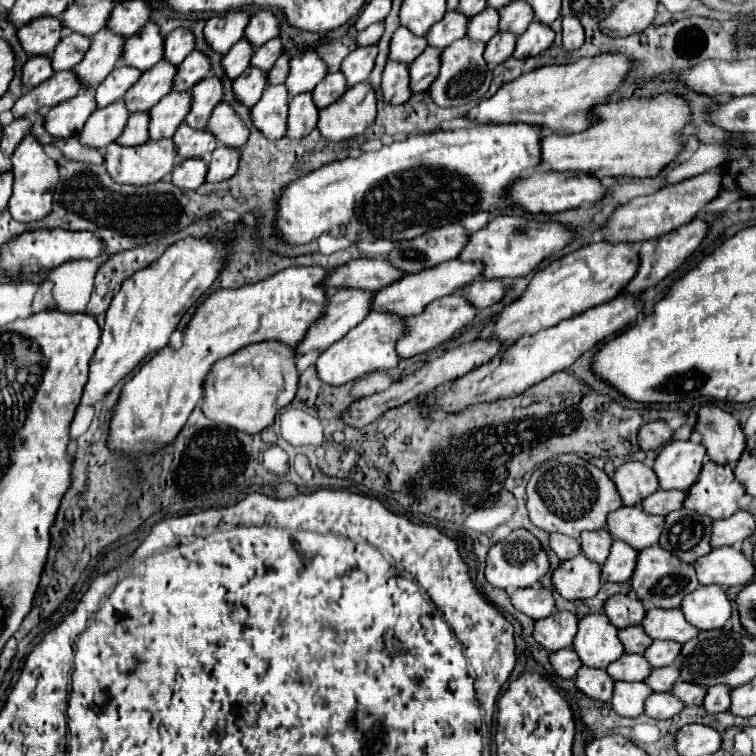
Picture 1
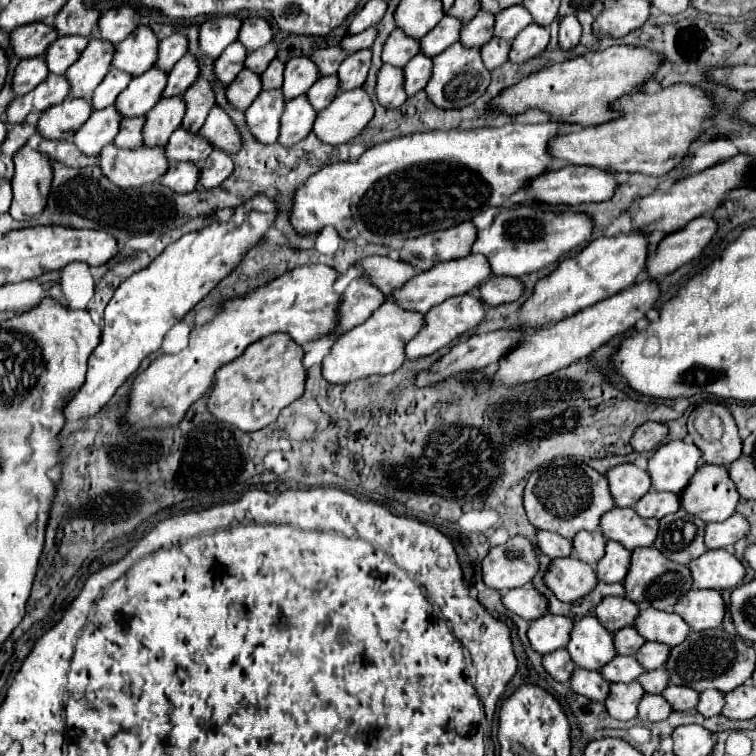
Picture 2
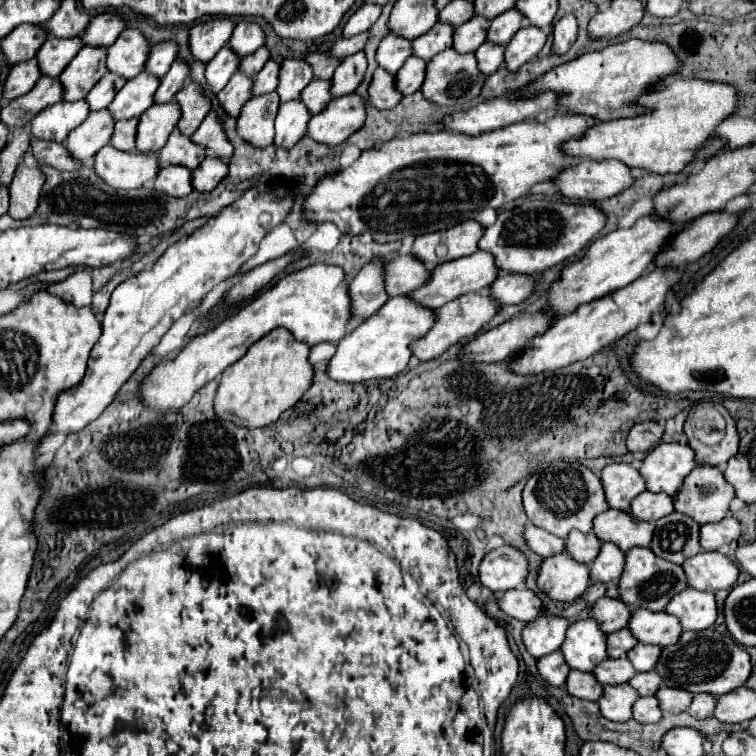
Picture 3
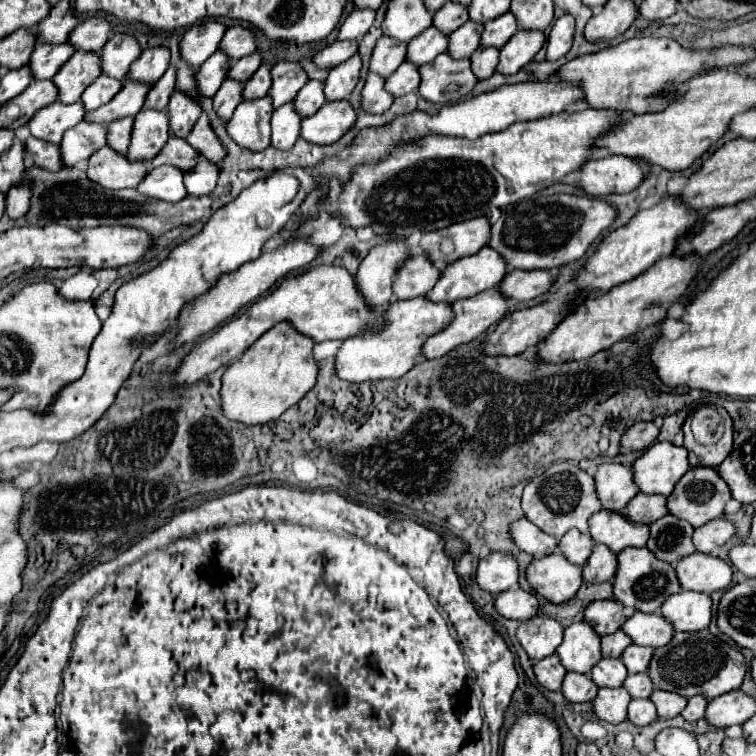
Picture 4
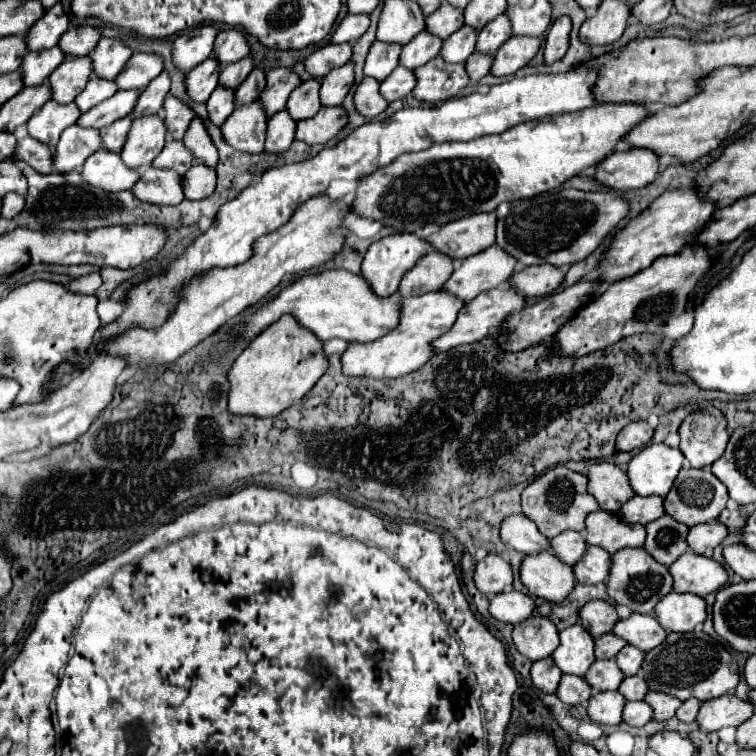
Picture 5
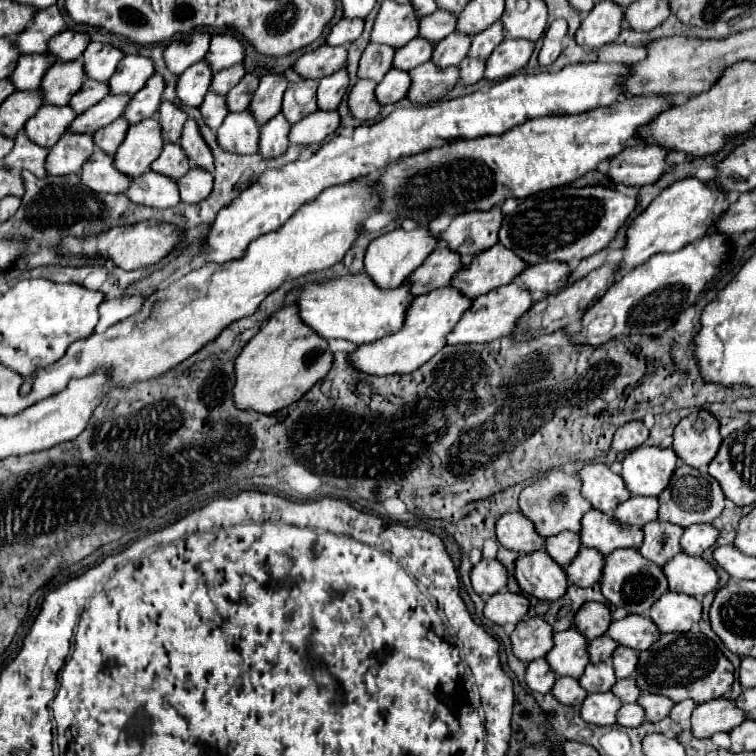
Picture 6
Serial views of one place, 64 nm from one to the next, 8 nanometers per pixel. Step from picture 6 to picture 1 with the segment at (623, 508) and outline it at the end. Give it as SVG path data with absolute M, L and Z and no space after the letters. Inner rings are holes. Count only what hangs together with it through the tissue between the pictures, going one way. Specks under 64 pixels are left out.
M656 490L646 500L642 500L640 506L646 514L666 516L668 512L680 510L680 506L684 504L684 496L686 496L686 492L682 492L682 490Z

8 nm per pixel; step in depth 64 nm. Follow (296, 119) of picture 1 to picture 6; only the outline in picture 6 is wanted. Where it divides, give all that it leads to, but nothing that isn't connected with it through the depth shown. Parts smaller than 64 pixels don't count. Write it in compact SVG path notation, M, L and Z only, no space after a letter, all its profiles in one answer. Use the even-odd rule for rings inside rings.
M274 116L272 120L268 120L268 124L264 124L264 128L260 128L260 148L258 154L262 158L278 158L286 152L288 148L288 132L290 126L284 120L284 116Z

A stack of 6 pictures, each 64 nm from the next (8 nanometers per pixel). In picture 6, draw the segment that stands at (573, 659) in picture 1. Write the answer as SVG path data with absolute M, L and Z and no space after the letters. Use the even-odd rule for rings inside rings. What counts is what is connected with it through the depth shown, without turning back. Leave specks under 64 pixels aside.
M538 658L538 660L532 660L528 664L524 680L526 680L526 684L528 684L530 690L546 694L546 692L550 692L552 684L556 680L556 674L548 668L548 662L544 658Z

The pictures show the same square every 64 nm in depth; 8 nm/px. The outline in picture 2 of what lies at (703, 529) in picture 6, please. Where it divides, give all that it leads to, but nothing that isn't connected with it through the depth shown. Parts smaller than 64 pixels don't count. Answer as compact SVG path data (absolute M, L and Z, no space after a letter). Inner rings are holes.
M732 514L724 522L716 524L706 524L706 534L704 534L704 544L708 550L718 550L736 544L746 532L750 530L748 520L742 514Z

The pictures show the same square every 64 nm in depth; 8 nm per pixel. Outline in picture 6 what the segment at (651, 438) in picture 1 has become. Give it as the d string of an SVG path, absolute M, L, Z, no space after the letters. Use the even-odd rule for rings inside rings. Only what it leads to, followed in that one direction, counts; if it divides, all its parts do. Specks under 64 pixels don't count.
M632 420L616 430L612 448L620 450L620 452L630 452L630 450L642 446L646 442L646 438L648 438L648 428L640 420Z

